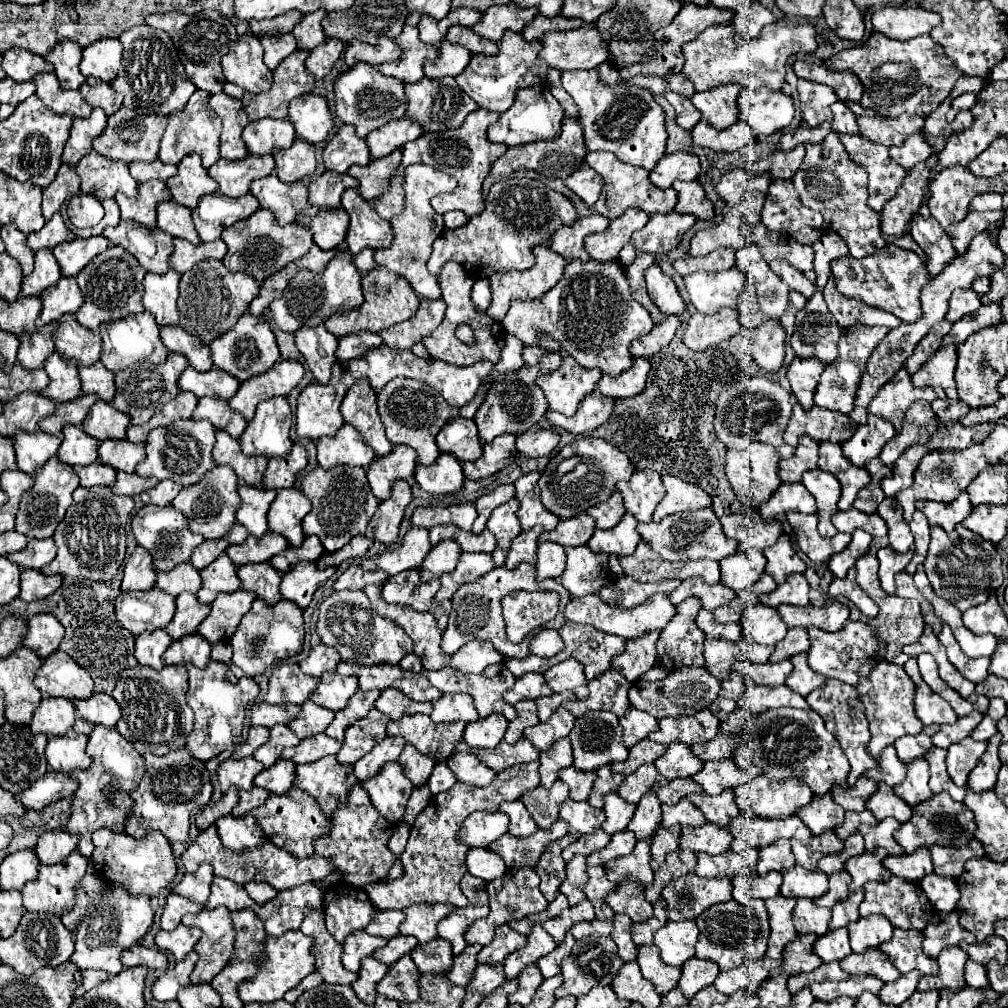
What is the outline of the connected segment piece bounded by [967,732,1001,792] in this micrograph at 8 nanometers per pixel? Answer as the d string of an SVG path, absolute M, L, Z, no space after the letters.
M997 732L989 742L987 742L987 750L981 756L981 760L977 762L977 766L971 770L969 774L969 782L967 786L971 786L975 792L985 792L985 790L993 790L995 782L997 782L997 772L999 772L999 756L997 756L997 748L1001 744L1001 734Z

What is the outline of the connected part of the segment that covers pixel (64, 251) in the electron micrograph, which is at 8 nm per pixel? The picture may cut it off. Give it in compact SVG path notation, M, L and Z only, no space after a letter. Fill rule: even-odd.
M91 236L91 238L75 238L73 242L61 242L61 246L55 246L53 254L61 264L63 276L77 276L93 256L101 254L107 248L105 236Z

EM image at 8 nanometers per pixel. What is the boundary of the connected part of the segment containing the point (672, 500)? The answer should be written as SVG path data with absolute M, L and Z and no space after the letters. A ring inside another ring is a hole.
M665 474L663 476L663 486L667 490L667 494L655 508L655 514L653 514L655 522L659 522L661 518L671 516L671 514L711 506L711 496L703 488L699 488L697 484L691 484L691 482L685 482L681 478Z

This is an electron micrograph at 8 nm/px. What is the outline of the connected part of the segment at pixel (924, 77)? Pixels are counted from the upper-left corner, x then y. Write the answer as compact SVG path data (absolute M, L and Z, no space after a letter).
M873 32L867 42L841 50L833 54L827 62L831 70L853 70L861 78L865 92L861 106L877 110L885 118L895 118L903 112L927 118L953 90L957 78L957 68L945 56L943 48L931 40L929 34L917 36L907 42L887 38L885 34Z

